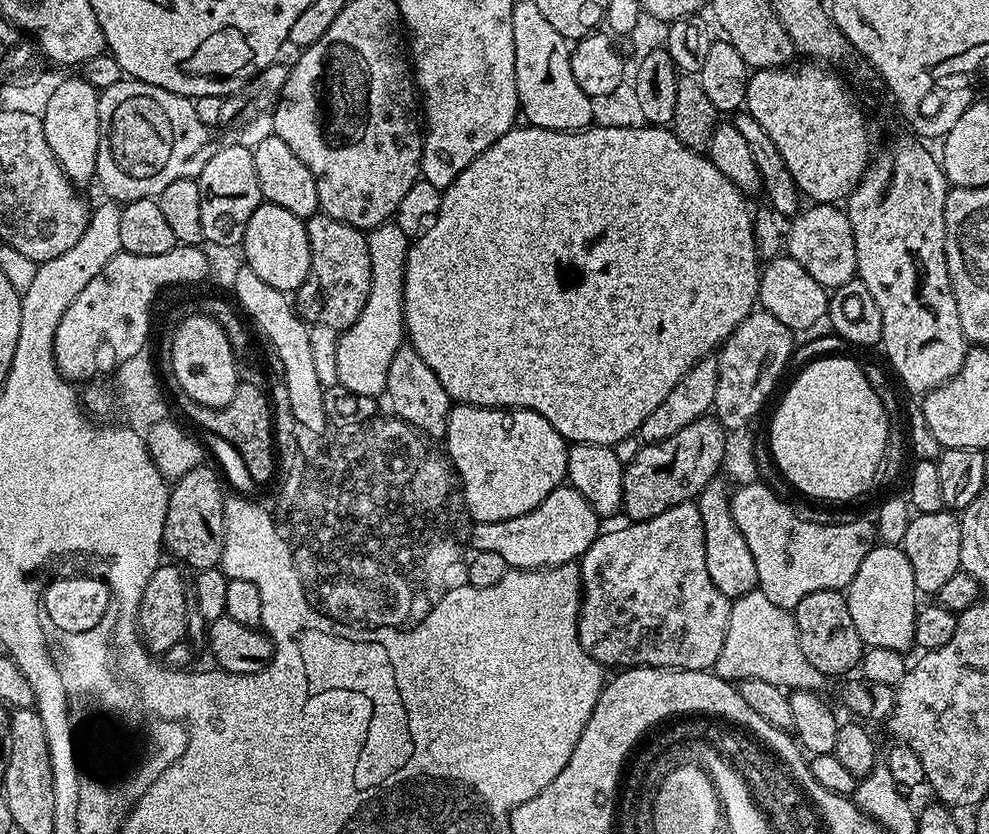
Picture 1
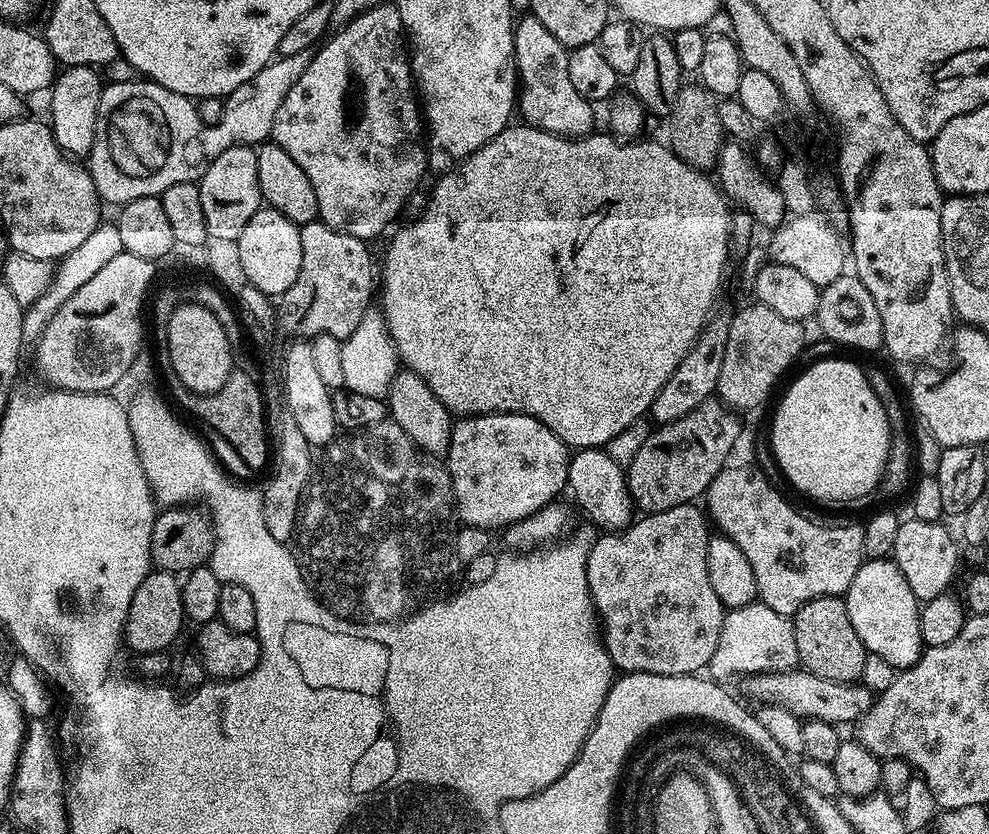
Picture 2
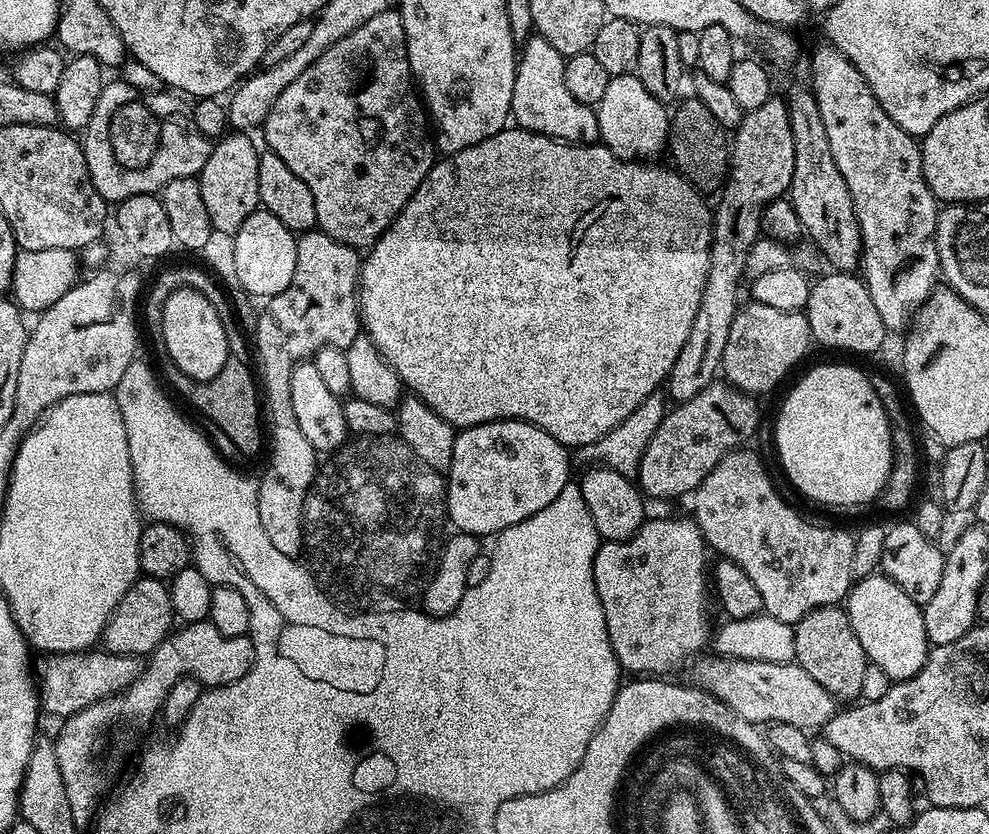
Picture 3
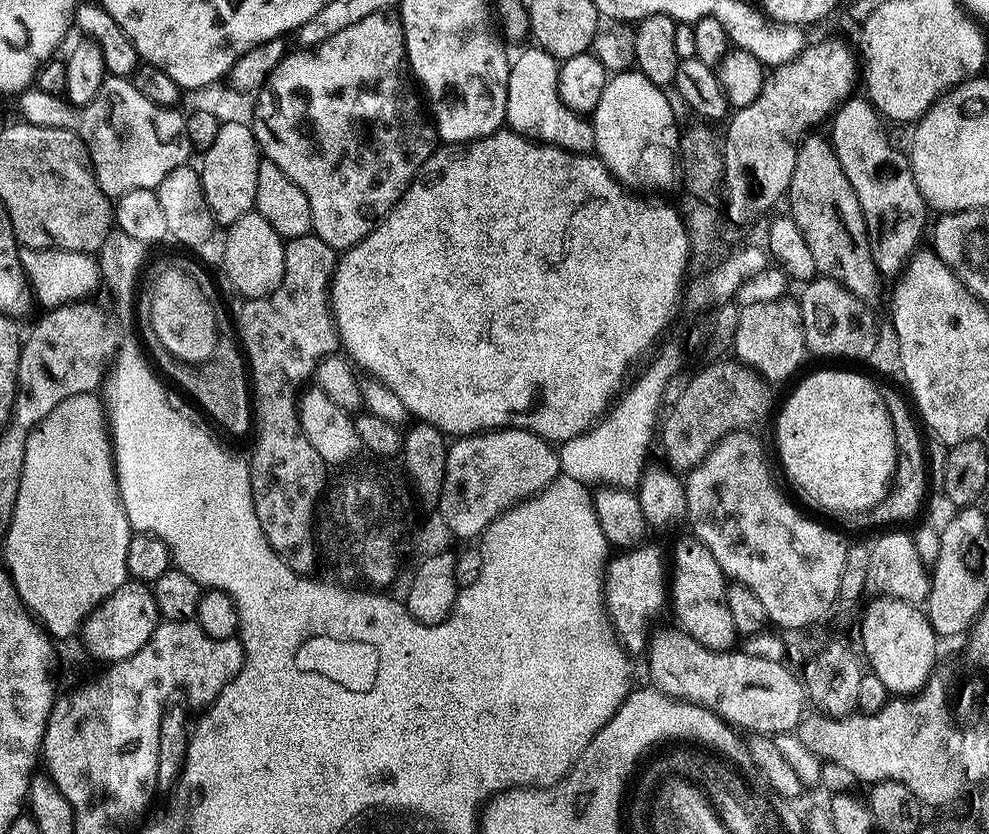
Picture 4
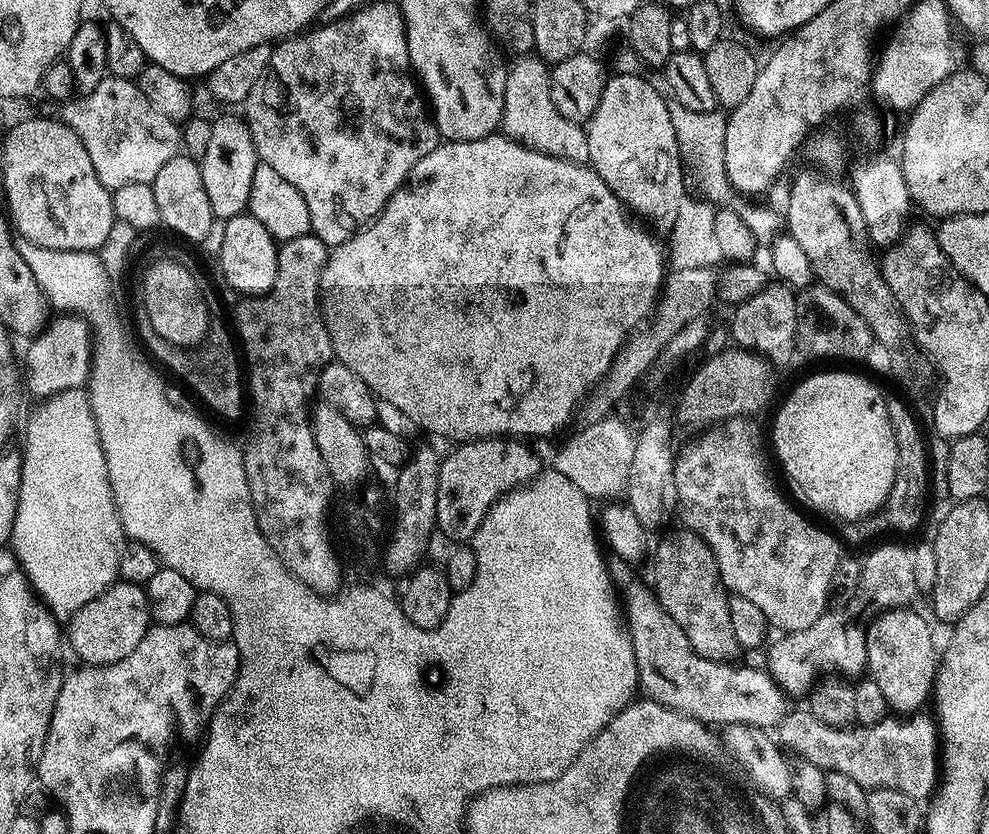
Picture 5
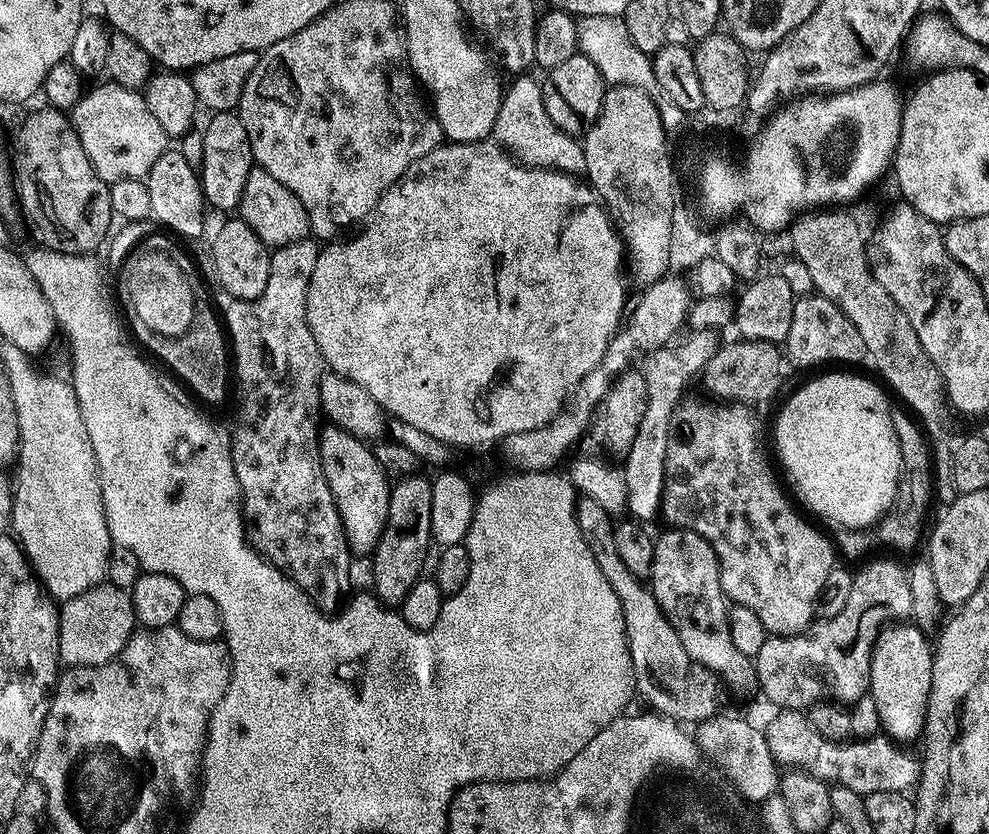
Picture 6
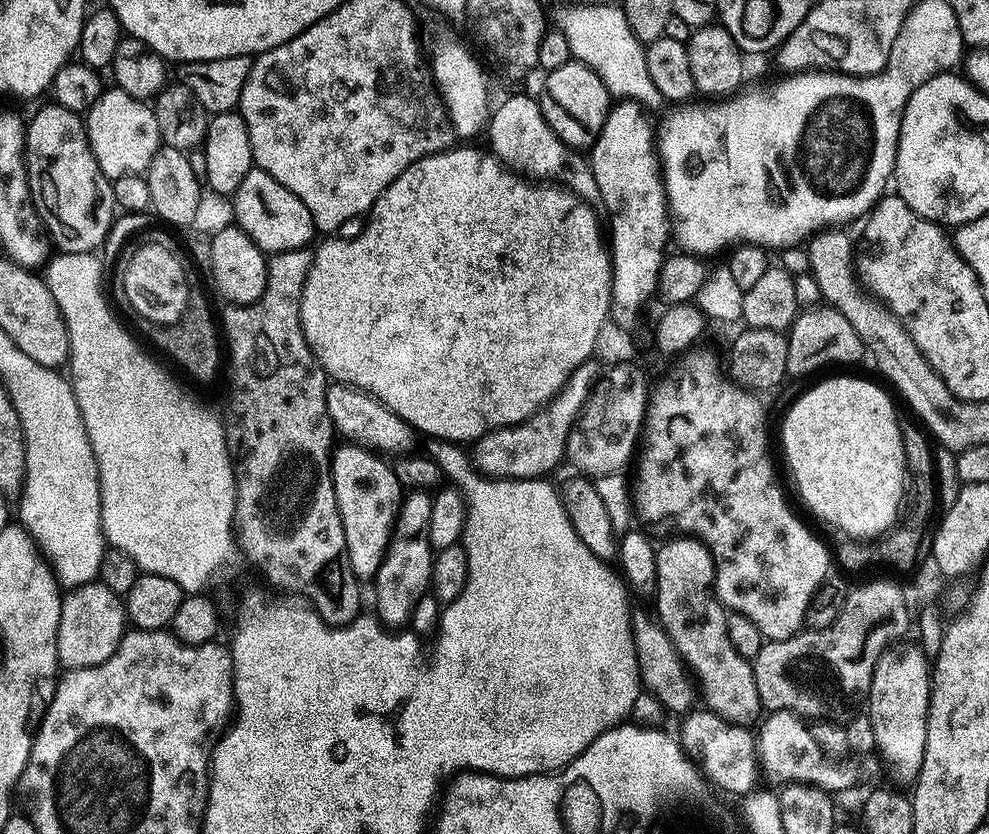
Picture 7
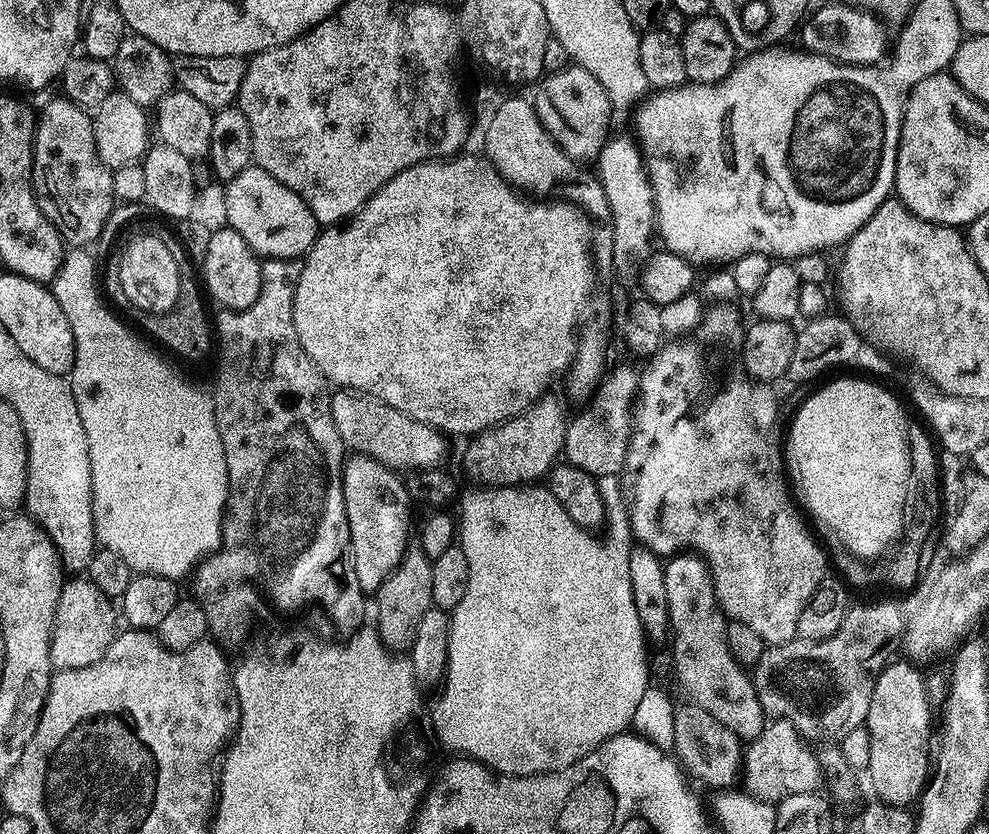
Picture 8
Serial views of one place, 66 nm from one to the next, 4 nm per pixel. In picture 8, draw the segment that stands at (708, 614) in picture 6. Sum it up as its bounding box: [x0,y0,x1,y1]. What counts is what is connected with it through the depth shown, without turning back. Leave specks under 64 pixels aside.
[664,554,766,741]

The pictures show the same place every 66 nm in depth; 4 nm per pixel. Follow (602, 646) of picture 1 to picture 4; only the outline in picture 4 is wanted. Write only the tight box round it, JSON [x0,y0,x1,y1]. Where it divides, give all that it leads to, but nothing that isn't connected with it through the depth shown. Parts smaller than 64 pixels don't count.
[604,542,670,654]

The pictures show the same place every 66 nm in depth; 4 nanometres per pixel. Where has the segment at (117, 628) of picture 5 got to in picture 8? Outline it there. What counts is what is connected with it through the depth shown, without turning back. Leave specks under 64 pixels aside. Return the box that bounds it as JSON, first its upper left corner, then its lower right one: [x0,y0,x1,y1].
[52,578,118,669]

